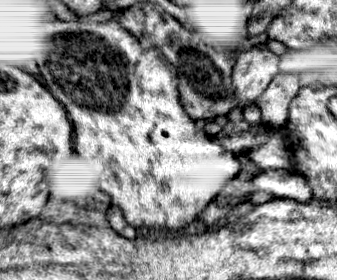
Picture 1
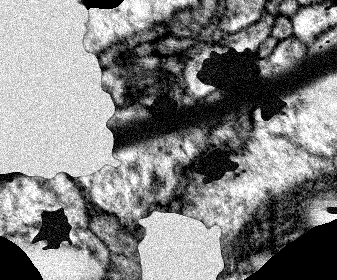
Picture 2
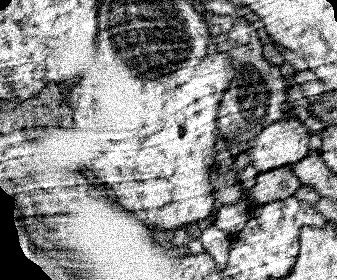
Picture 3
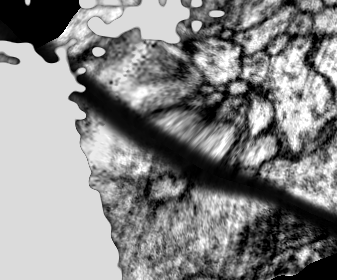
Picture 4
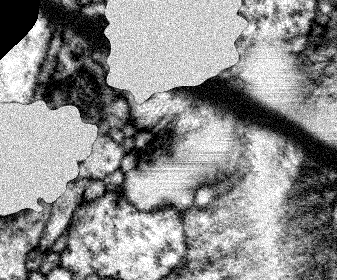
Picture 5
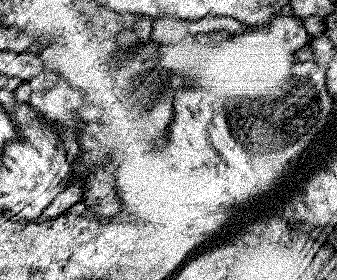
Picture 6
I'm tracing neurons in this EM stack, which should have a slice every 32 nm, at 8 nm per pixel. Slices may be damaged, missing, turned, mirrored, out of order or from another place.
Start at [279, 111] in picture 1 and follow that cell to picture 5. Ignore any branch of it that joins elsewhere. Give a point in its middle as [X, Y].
[99, 189]

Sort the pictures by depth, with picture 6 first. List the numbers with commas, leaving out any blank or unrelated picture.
6, 1, 3, 4, 2, 5

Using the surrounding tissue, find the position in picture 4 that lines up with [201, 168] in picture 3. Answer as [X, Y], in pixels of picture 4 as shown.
[192, 132]

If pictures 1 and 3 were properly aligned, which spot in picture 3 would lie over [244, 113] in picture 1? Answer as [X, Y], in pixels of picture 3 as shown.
[248, 171]

